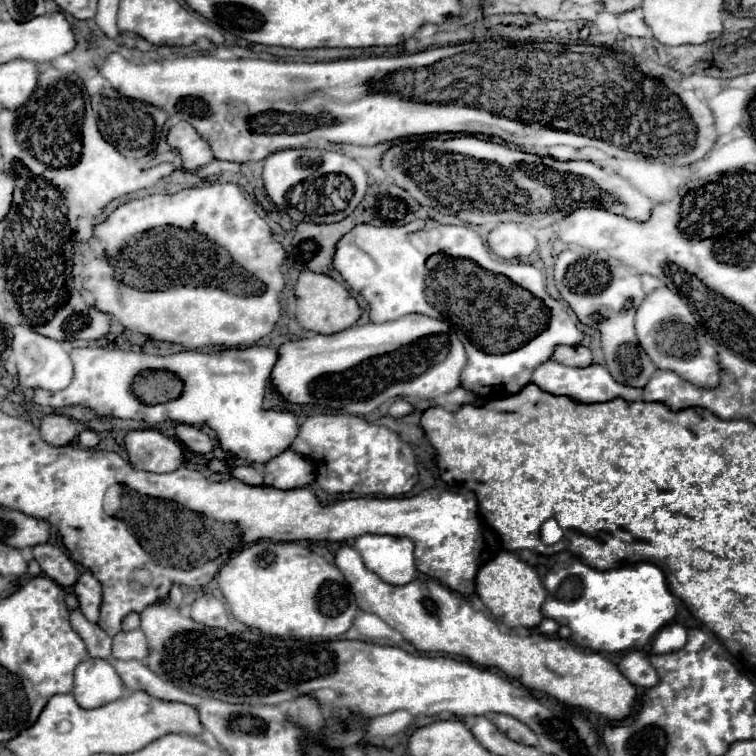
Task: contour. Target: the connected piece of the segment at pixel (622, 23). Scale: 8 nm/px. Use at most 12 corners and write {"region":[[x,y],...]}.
{"region":[[642,10],[618,16],[618,28],[626,36],[648,38],[650,26]]}

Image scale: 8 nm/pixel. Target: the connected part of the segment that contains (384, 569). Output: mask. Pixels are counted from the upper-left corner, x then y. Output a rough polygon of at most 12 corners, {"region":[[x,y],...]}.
{"region":[[360,536],[366,568],[388,584],[414,580],[408,538]]}

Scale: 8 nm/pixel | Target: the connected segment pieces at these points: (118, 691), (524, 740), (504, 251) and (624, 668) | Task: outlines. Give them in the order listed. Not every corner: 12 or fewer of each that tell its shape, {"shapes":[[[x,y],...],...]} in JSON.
{"shapes":[[[88,658],[74,670],[74,700],[100,708],[124,694],[106,660]],[[494,714],[492,722],[514,742],[536,746],[538,738],[512,716]],[[498,224],[490,250],[506,260],[530,256],[536,238],[518,224]],[[628,652],[618,668],[638,688],[660,682],[648,652]]]}

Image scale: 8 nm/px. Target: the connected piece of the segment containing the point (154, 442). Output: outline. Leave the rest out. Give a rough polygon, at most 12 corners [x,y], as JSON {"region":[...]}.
{"region":[[160,430],[126,434],[136,470],[174,472],[184,448]]}

